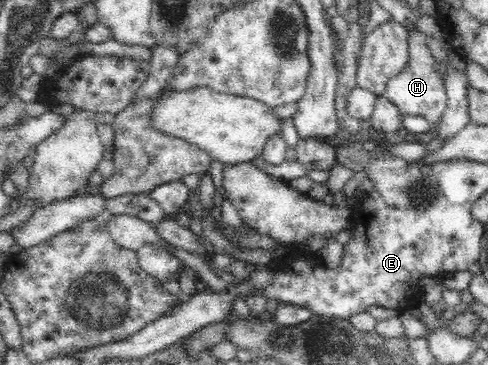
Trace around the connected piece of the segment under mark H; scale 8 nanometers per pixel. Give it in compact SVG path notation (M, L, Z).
M413 30L408 34L409 56L407 66L401 68L397 75L389 77L381 95L391 101L401 114L423 116L430 123L439 122L441 114L447 108L445 75L437 69L436 59L429 49L428 37L423 32Z

